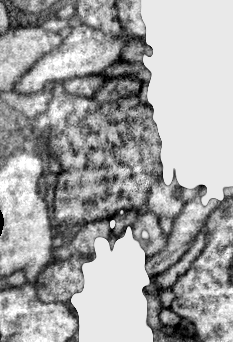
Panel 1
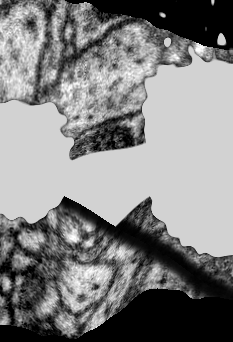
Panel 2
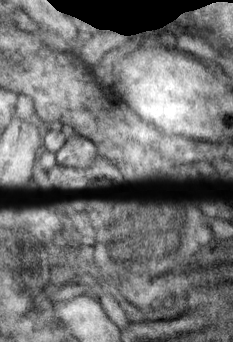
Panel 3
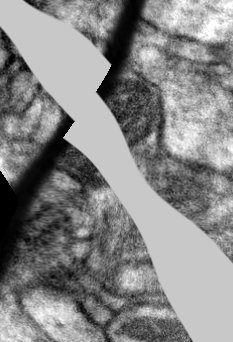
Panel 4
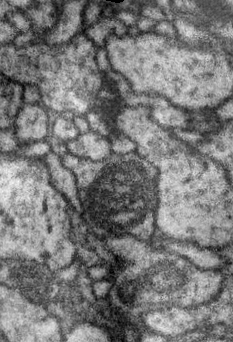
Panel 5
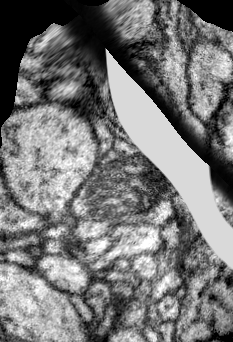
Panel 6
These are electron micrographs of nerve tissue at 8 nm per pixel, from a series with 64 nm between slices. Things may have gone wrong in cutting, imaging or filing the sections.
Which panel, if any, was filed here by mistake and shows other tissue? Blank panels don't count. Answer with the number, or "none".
1

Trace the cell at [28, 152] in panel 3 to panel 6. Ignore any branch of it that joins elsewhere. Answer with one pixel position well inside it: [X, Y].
[168, 307]

